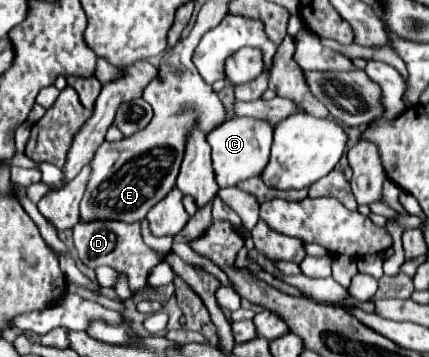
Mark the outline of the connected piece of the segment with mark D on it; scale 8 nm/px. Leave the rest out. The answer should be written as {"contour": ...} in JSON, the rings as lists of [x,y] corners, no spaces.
{"contour":[[[82,221],[74,227],[74,247],[78,257],[90,267],[108,265],[128,275],[129,288],[134,295],[140,293],[148,285],[147,277],[150,269],[160,263],[160,256],[142,243],[140,223],[126,225],[124,221]]]}

